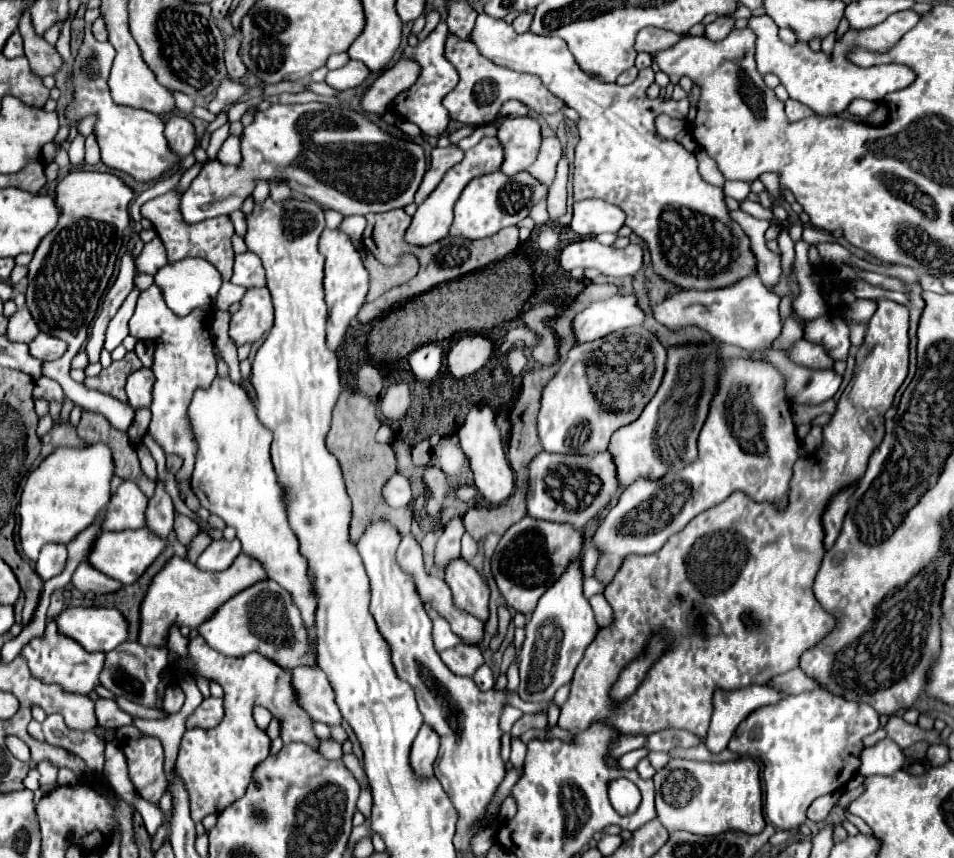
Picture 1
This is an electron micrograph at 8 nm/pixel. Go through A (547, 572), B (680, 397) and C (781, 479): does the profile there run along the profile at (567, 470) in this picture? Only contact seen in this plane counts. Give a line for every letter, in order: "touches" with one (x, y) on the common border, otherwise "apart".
A: touches (556, 522)
B: touches (616, 468)
C: touches (611, 505)

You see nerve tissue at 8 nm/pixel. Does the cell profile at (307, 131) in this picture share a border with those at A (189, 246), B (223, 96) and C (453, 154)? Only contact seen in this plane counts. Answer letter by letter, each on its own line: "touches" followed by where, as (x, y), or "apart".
A: touches (200, 220)
B: apart
C: touches (421, 181)

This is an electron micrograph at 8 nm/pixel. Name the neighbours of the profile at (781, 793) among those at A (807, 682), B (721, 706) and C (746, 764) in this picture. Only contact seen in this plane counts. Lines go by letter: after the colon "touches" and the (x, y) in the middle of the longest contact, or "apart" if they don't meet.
A: touches (806, 691)
B: touches (752, 712)
C: touches (763, 793)

